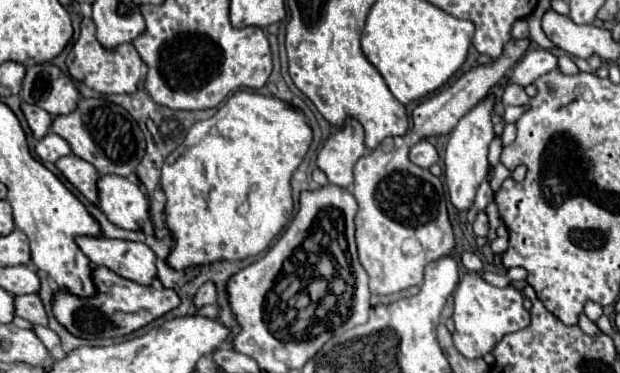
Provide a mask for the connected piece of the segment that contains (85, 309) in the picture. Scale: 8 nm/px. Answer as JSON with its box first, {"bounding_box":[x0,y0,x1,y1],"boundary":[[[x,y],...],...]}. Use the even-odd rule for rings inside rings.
{"bounding_box":[53,266,179,338],"boundary":[[[93,266],[91,278],[95,284],[95,294],[89,298],[75,296],[67,290],[59,290],[53,294],[53,314],[61,326],[65,326],[73,336],[77,338],[119,338],[129,336],[135,330],[147,326],[149,322],[161,318],[169,310],[179,306],[179,296],[171,288],[153,288],[153,286],[141,286],[137,282],[131,282],[127,278],[121,278],[119,274],[111,272],[105,266]]]}

